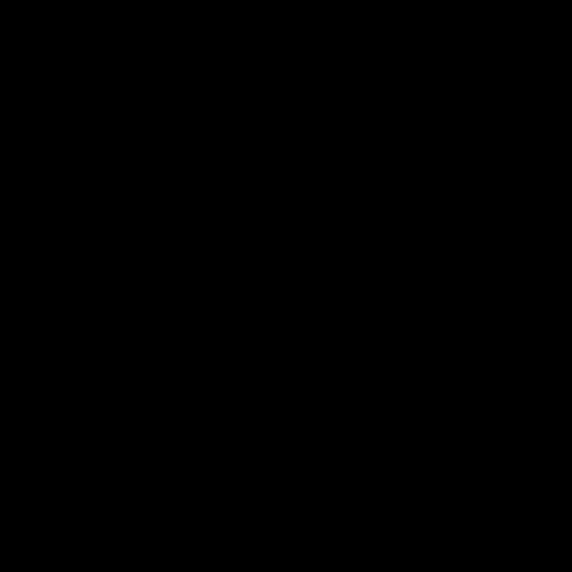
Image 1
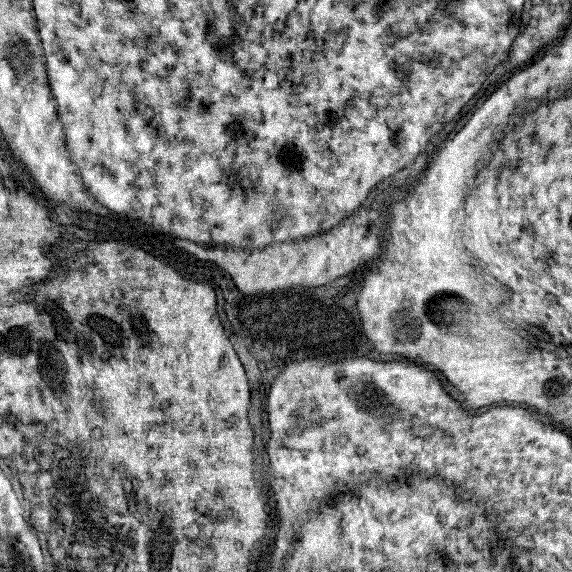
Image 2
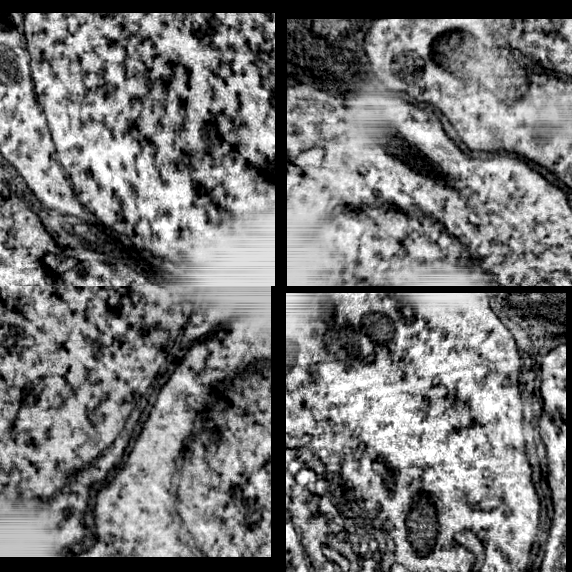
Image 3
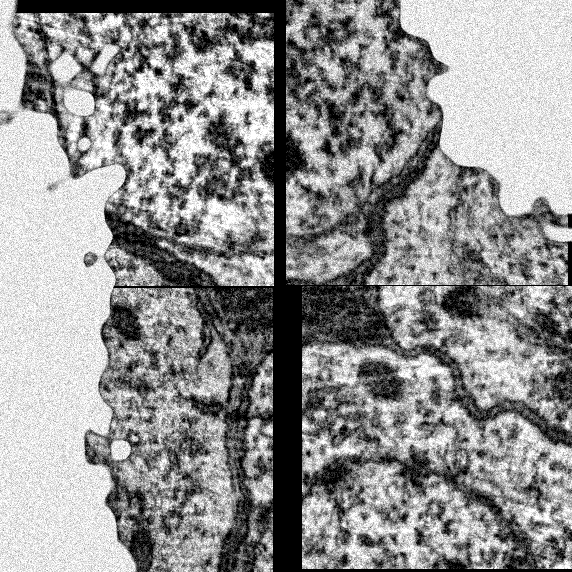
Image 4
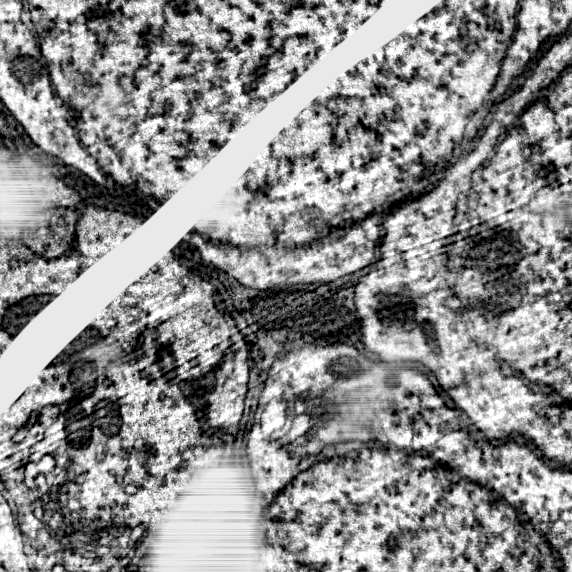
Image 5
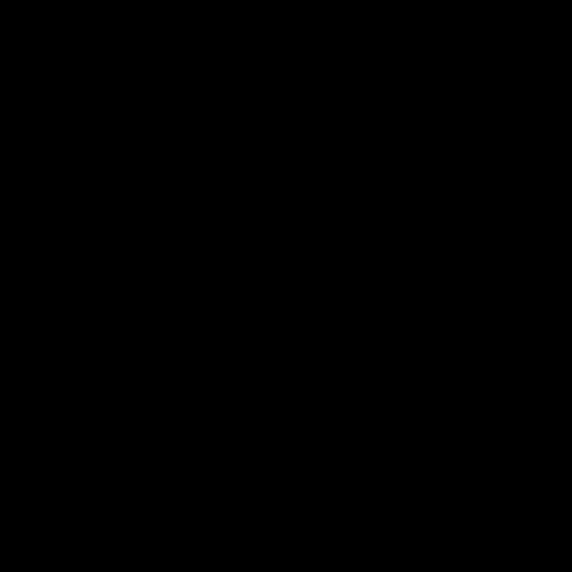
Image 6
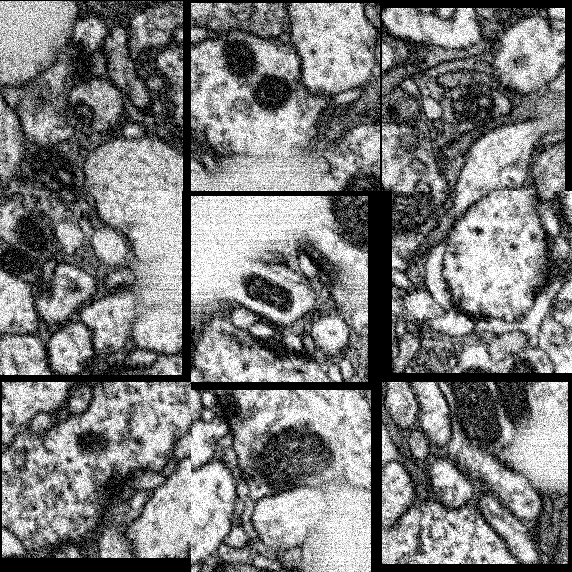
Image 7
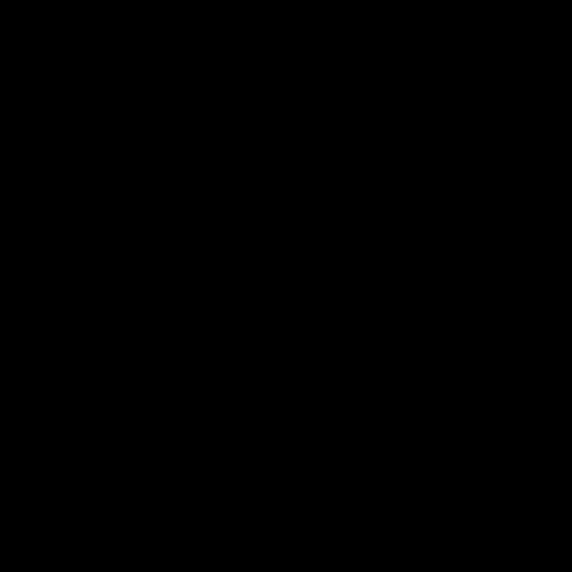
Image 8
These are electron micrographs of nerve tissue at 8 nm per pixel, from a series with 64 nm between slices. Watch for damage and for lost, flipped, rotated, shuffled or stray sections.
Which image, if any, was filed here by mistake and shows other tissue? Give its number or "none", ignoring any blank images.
7

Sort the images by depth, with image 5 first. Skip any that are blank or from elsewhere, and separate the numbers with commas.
5, 4, 2, 3

